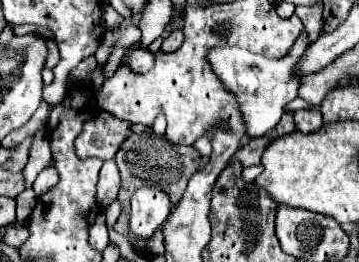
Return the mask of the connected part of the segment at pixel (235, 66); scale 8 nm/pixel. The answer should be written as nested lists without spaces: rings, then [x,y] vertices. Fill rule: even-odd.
[[[302,33],[294,43],[292,51],[282,59],[266,59],[262,55],[254,55],[254,53],[248,53],[246,49],[230,47],[230,45],[224,45],[224,47],[216,45],[206,55],[206,61],[214,69],[216,77],[222,81],[222,87],[236,97],[238,111],[246,125],[246,135],[250,139],[264,137],[270,129],[274,129],[280,117],[284,115],[284,107],[298,97],[300,77],[296,75],[296,63],[306,49],[308,49],[306,33]]]

